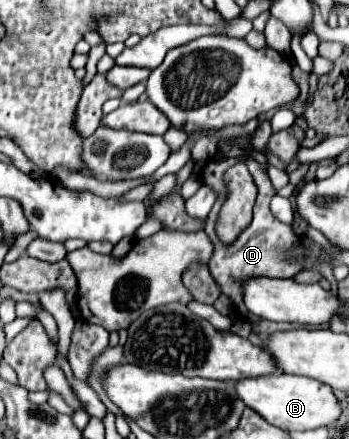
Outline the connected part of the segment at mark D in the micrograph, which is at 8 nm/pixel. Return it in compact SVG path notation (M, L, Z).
M222 156L210 158L210 160L204 164L202 176L200 176L200 178L202 178L202 184L210 186L210 188L216 192L216 196L218 196L218 200L216 200L216 204L214 204L212 212L208 214L206 224L204 224L204 232L208 234L208 238L210 238L212 244L214 244L214 254L212 254L212 258L210 258L210 262L208 262L208 268L210 268L212 276L214 276L214 280L218 282L218 286L222 288L222 294L226 294L228 298L232 298L232 302L234 302L234 306L236 306L236 312L238 312L244 320L256 322L256 320L260 320L260 318L250 316L248 310L244 310L242 286L240 286L240 282L242 282L244 278L248 278L248 276L292 278L294 274L298 274L298 272L302 270L302 264L298 264L296 260L286 260L284 254L282 254L282 248L288 248L288 246L296 244L296 242L298 242L298 236L294 234L292 226L282 224L282 222L276 220L274 214L270 212L270 198L276 194L276 192L274 192L274 186L272 186L272 182L270 182L268 174L262 172L260 164L258 164L254 158L248 158L246 166L248 166L248 170L250 170L250 174L252 174L252 178L254 178L254 184L258 186L258 198L256 198L256 204L254 204L254 220L252 220L252 224L240 234L240 238L238 238L234 244L224 246L222 242L218 242L218 238L216 238L216 234L214 234L214 222L216 222L216 216L218 216L220 206L222 206L224 200L226 200L226 186L224 186L224 182L222 182L222 174L224 174L232 164L234 164L234 160L228 160L228 158L222 158Z

